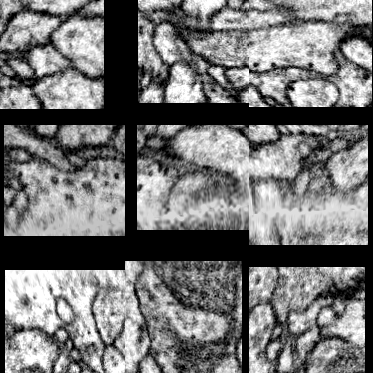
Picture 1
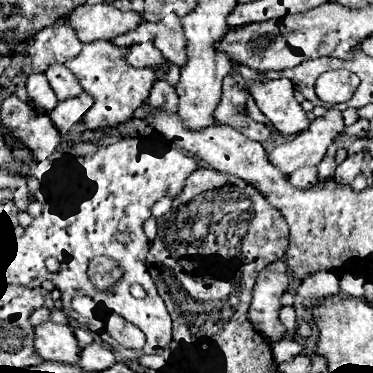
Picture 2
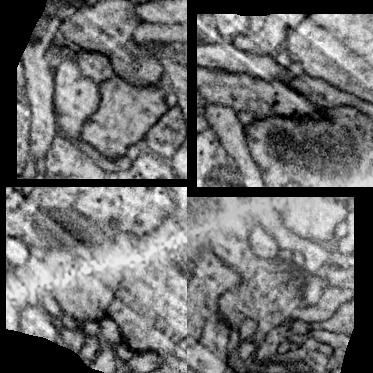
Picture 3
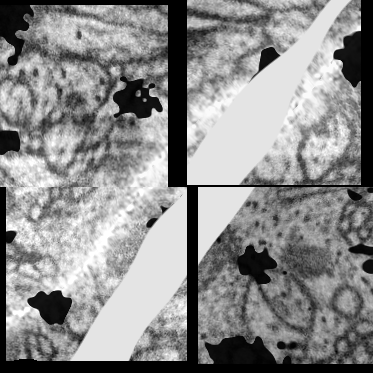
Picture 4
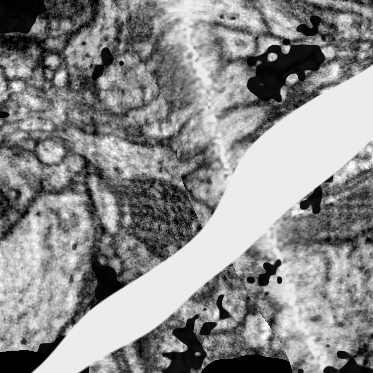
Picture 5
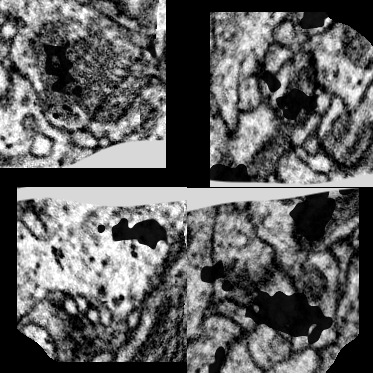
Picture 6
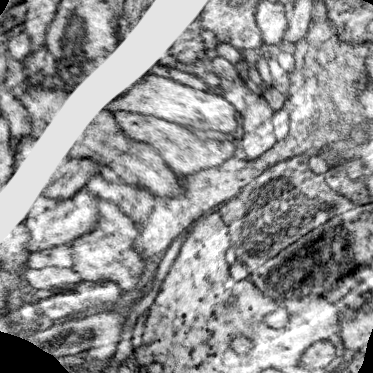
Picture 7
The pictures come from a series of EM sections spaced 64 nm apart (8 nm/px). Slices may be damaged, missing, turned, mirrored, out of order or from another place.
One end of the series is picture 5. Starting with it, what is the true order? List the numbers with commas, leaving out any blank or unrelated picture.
5, 6, 7, 2, 1, 4, 3

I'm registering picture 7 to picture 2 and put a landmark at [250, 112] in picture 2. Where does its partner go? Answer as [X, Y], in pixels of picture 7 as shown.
[195, 138]

